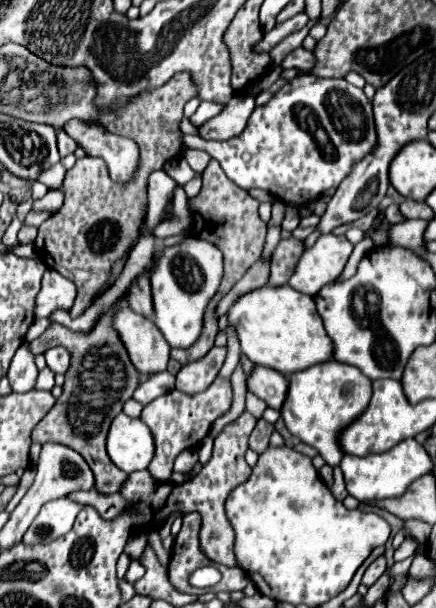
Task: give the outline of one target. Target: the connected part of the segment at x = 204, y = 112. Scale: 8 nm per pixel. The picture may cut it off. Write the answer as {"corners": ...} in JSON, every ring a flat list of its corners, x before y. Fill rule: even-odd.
{"corners":[[204,101,204,103,198,107,198,111,190,117,190,123,192,123,192,125,202,125,204,121,216,117,222,109,224,109,224,107,218,105,218,103,208,103,208,101]]}

